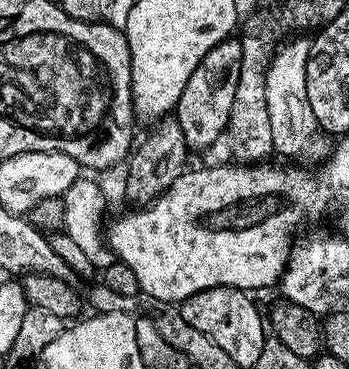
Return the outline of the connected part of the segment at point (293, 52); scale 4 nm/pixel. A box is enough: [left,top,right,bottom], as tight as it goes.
[264,40,318,156]

